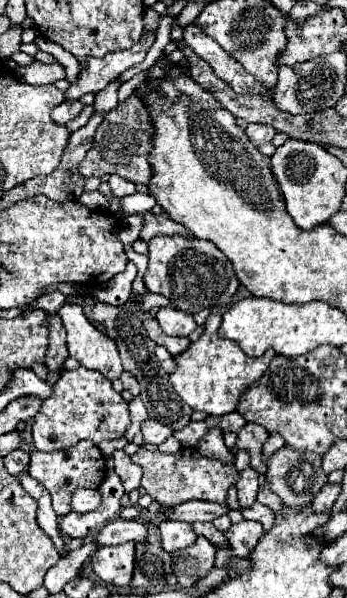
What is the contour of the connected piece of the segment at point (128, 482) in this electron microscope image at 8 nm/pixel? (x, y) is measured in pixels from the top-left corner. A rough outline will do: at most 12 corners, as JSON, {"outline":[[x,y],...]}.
{"outline":[[115,451],[115,473],[125,493],[139,489],[141,467],[125,451]]}

